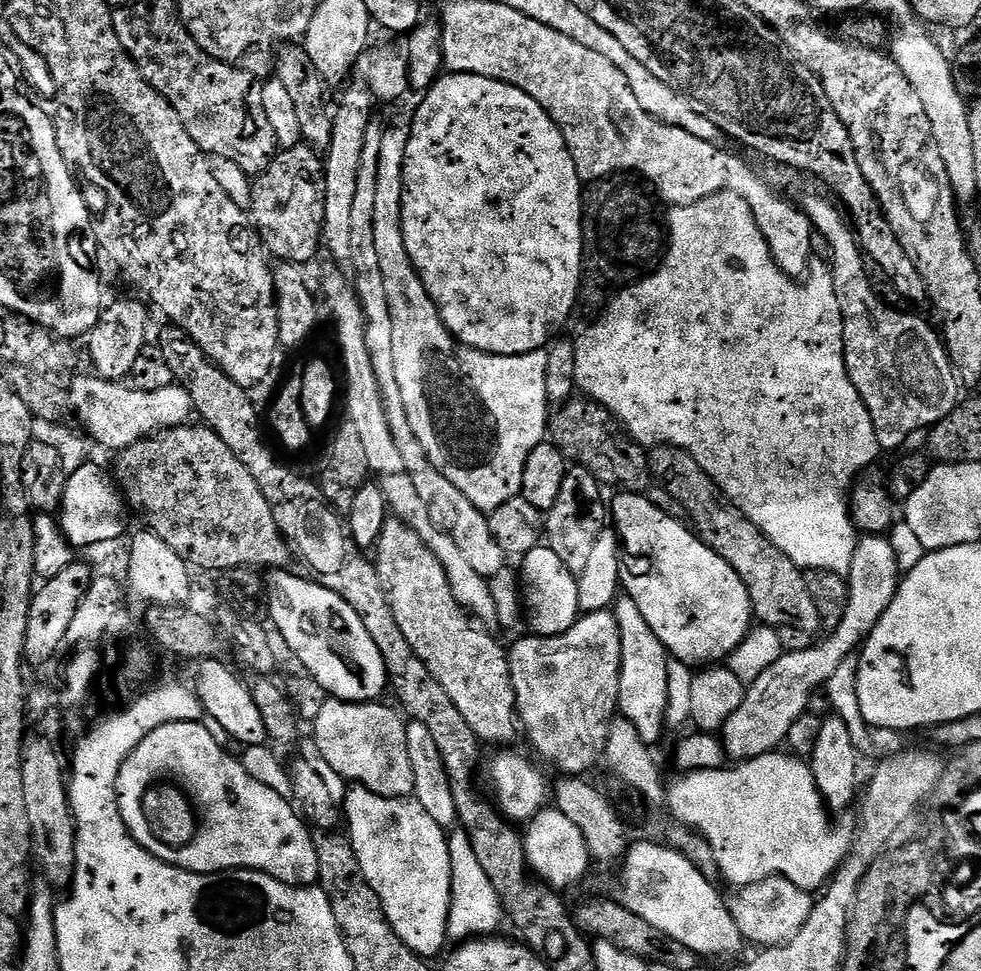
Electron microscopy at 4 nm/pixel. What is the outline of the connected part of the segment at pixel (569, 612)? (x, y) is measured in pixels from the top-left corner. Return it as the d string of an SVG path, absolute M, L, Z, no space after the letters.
M547 546L530 550L518 568L518 579L522 589L522 612L531 631L537 636L557 636L574 626L582 613L578 606L576 577L558 559L558 554Z

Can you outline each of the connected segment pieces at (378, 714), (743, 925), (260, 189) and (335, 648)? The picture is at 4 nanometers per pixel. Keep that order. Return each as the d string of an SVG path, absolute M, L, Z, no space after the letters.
M329 698L310 729L316 735L316 748L320 751L321 758L328 763L329 773L337 772L342 779L352 780L348 782L368 788L379 796L408 798L414 793L414 770L410 767L410 750L406 750L408 724L405 717L395 707L392 708L387 708L384 704L351 704L348 700Z
M771 876L748 888L739 889L735 894L737 896L730 900L734 922L745 941L749 945L760 944L756 946L761 949L789 944L794 934L806 926L814 903L813 893L794 886L785 876Z
M303 142L277 151L267 170L253 179L250 215L265 249L277 261L304 266L307 260L314 259L324 239L324 161L321 153Z
M272 570L266 576L267 615L272 616L271 627L280 631L284 644L296 655L307 675L321 682L328 680L388 680L386 666L382 662L382 654L378 654L378 646L374 646L366 626L362 626L362 618L350 610L350 606L334 590L326 590L315 580L295 576L292 570Z

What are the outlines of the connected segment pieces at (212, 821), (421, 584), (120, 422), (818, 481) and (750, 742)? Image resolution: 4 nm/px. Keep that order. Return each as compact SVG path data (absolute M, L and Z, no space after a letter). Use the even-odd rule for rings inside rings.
M191 720L158 726L122 762L116 797L122 822L134 842L146 845L162 862L187 872L208 876L212 872L250 868L295 888L315 885L320 879L318 854L309 825L289 801L278 798L262 782L254 782L243 763L216 741L217 733L202 725ZM157 782L171 782L183 788L196 809L196 836L186 846L171 848L166 842L150 839L144 820L144 796Z
M390 518L382 526L380 541L374 549L374 563L382 578L382 590L390 602L390 610L394 610L394 619L398 621L406 642L410 642L410 646L414 646L414 654L426 662L426 670L438 678L438 686L450 694L450 702L458 706L470 730L474 730L476 737L485 745L511 745L508 743L515 738L516 732L518 736L518 717L516 695L508 669L508 652L490 633L483 632L480 629L483 627L460 605L458 598L454 598L454 590L450 590L450 578L446 578L442 562L434 558L426 542L414 534L409 524Z
M80 376L67 385L71 411L84 423L83 431L89 437L115 450L129 448L134 442L146 440L166 428L176 428L193 419L194 409L190 394L179 386L139 392L124 382L103 380L101 376Z
M727 190L714 194L710 198L702 198L696 204L681 204L673 207L667 213L668 231L670 239L668 241L668 254L664 258L660 269L653 276L646 276L642 280L635 281L628 285L627 288L621 288L619 292L611 297L612 301L608 304L608 309L600 316L600 321L597 324L592 324L584 332L584 337L581 340L575 341L576 345L576 361L574 362L574 374L576 375L576 387L587 399L595 400L606 410L610 410L613 416L624 425L629 436L638 444L647 445L648 440L653 440L653 445L659 446L662 444L673 444L676 448L684 448L690 455L696 459L698 466L702 466L702 470L706 470L706 474L720 488L720 491L736 505L736 509L745 516L750 518L750 522L754 522L754 526L758 526L758 530L762 530L762 534L766 534L766 538L770 538L770 542L774 542L774 546L778 546L778 550L782 550L782 554L786 554L786 558L790 558L790 562L797 564L801 570L812 568L828 568L830 562L828 556L828 524L836 524L840 520L840 516L836 512L828 512L828 508L845 507L846 501L849 499L852 486L856 482L856 477L866 468L873 467L877 463L876 455L881 455L882 449L878 438L872 415L868 410L862 398L858 394L858 390L854 386L854 382L850 382L850 374L846 370L846 358L844 357L844 323L842 322L842 310L838 306L838 294L834 294L834 282L832 281L832 273L827 267L811 269L810 275L803 282L797 282L793 277L787 276L784 271L772 261L770 254L770 246L766 242L766 238L762 234L762 230L758 226L758 222L752 213L752 207L748 205L748 201L737 192L729 192ZM816 524L816 545L804 544L804 528L812 528Z
M864 534L859 539L860 545L852 552L852 572L847 577L848 607L841 624L824 636L824 644L817 643L801 653L783 653L764 674L747 685L742 706L726 718L722 729L724 754L729 761L753 760L767 752L777 751L787 741L794 722L809 711L808 703L816 688L825 687L842 660L861 647L882 614L886 614L902 579L894 546L884 534Z

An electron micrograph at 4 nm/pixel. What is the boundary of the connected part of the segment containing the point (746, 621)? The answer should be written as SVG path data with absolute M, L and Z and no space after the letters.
M620 492L617 497L610 504L610 524L620 541L620 583L642 610L642 618L650 622L650 630L658 634L658 642L671 659L689 666L712 666L728 658L754 624L750 594L742 586L742 578L687 523L667 517L648 501L647 495Z

